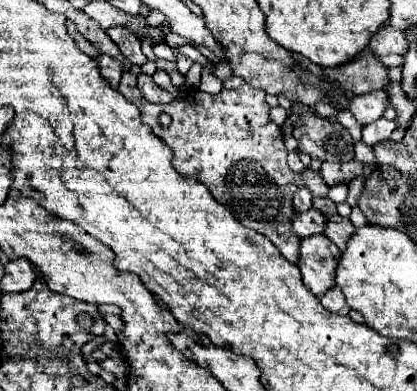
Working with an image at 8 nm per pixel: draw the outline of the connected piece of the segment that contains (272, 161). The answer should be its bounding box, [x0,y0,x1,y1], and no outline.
[139,83,329,263]

